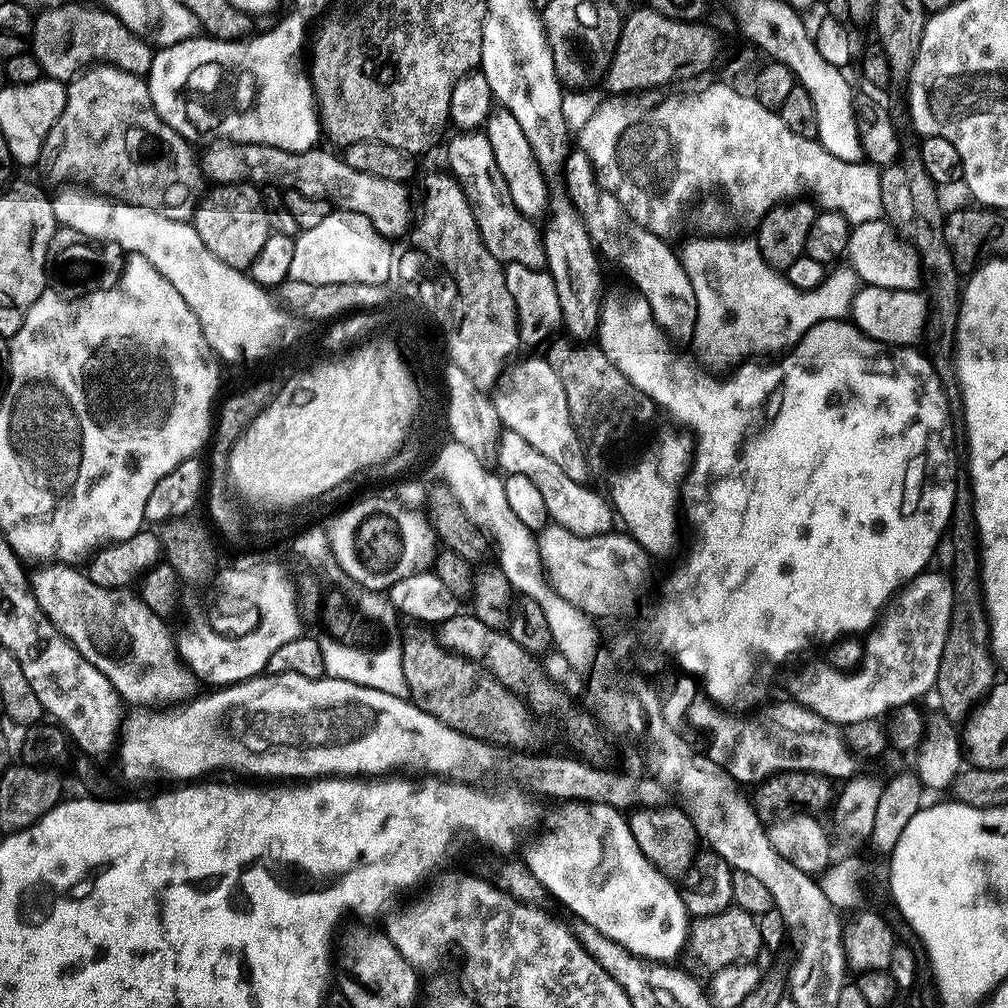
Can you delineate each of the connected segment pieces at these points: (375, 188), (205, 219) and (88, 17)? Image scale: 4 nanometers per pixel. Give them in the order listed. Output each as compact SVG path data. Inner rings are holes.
M322 150L312 151L312 192L323 200L329 200L337 209L362 214L362 218L370 218L374 230L389 241L397 242L404 235L409 235L413 227L412 196L408 193L408 184L394 182L386 178L374 178L374 174L362 174L350 166L339 156L331 156Z
M221 184L211 190L213 192L204 201L199 201L194 213L198 238L202 238L206 250L210 250L214 258L222 258L226 266L251 269L254 258L258 258L270 235L268 208L260 197L261 189L254 184Z
M62 2L57 8L45 8L32 26L31 55L36 55L40 68L49 80L71 82L81 72L100 65L117 68L126 74L147 77L152 69L154 49L111 12L100 8L83 8L80 4Z

